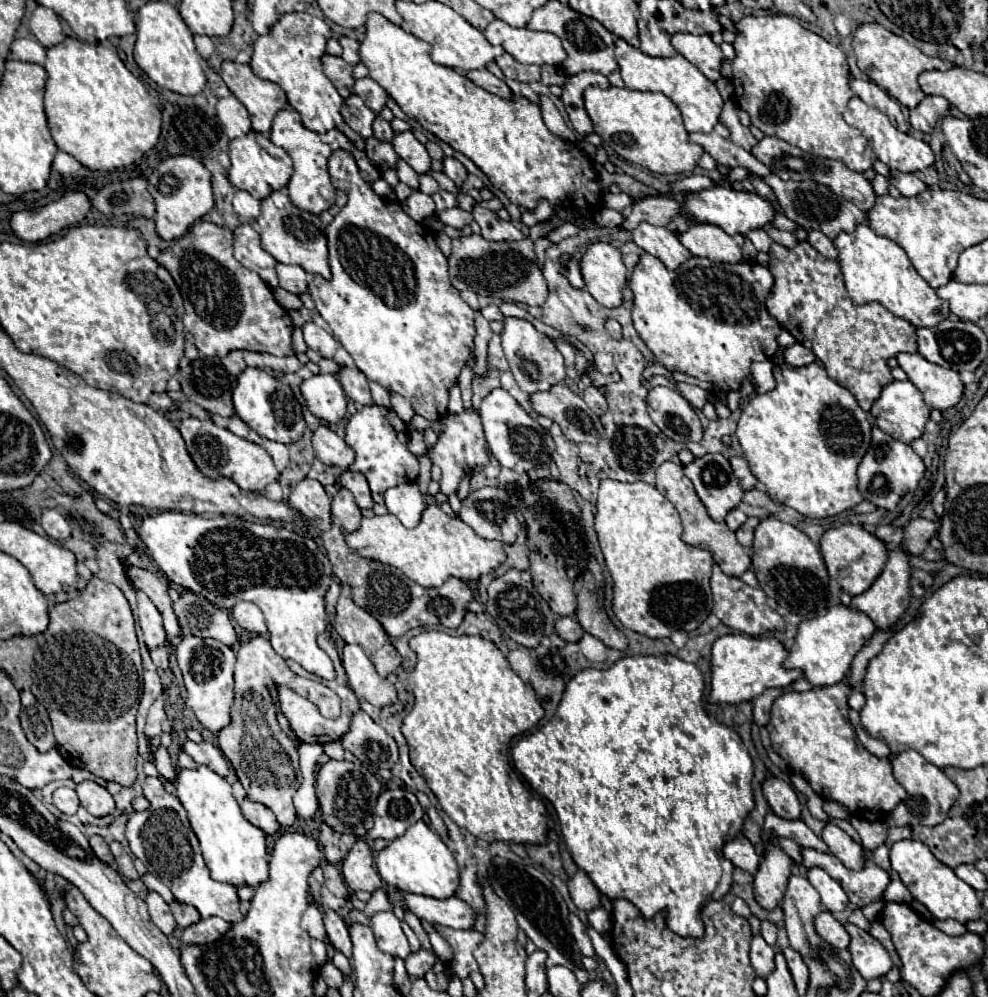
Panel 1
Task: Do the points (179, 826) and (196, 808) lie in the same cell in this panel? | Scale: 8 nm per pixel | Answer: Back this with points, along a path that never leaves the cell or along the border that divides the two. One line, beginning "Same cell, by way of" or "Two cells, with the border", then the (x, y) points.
Two cells, with the border (175, 794), (179, 802), (183, 804), (183, 808), (187, 811), (189, 824), (200, 842), (202, 855), (210, 872)

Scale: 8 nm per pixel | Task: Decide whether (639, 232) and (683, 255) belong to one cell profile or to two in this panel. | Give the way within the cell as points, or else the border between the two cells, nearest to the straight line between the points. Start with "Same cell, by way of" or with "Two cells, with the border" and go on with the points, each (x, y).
Same cell, by way of (644, 243), (659, 246), (674, 263)

